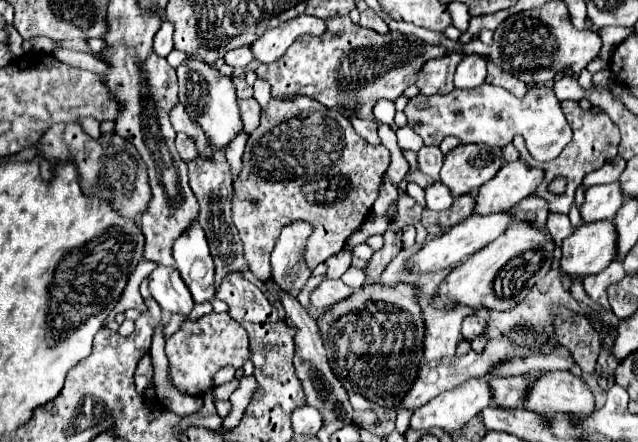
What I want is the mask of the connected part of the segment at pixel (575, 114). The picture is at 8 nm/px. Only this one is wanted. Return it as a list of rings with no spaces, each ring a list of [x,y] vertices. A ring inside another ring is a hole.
[[[562,101],[561,107],[565,118],[567,118],[567,122],[569,122],[569,126],[571,126],[571,130],[573,130],[573,140],[567,144],[567,148],[561,152],[561,156],[557,156],[557,158],[551,160],[551,162],[543,162],[543,164],[541,164],[541,162],[535,162],[535,160],[531,158],[531,154],[527,152],[525,140],[521,138],[520,135],[516,135],[513,138],[513,146],[519,150],[521,160],[525,160],[525,162],[531,164],[531,166],[539,166],[539,168],[545,170],[545,180],[543,180],[543,184],[539,184],[539,188],[537,188],[535,194],[541,196],[541,198],[545,198],[545,200],[549,202],[549,210],[551,210],[551,212],[569,214],[571,204],[573,204],[573,198],[575,198],[575,190],[579,188],[583,176],[585,176],[587,172],[593,172],[593,170],[601,168],[605,162],[613,160],[613,158],[617,156],[619,128],[617,128],[617,124],[615,124],[605,112],[583,110],[577,101]],[[559,176],[565,178],[565,182],[567,182],[567,186],[565,186],[565,198],[557,198],[555,194],[549,192],[549,184],[551,184],[555,178],[559,178]]]

